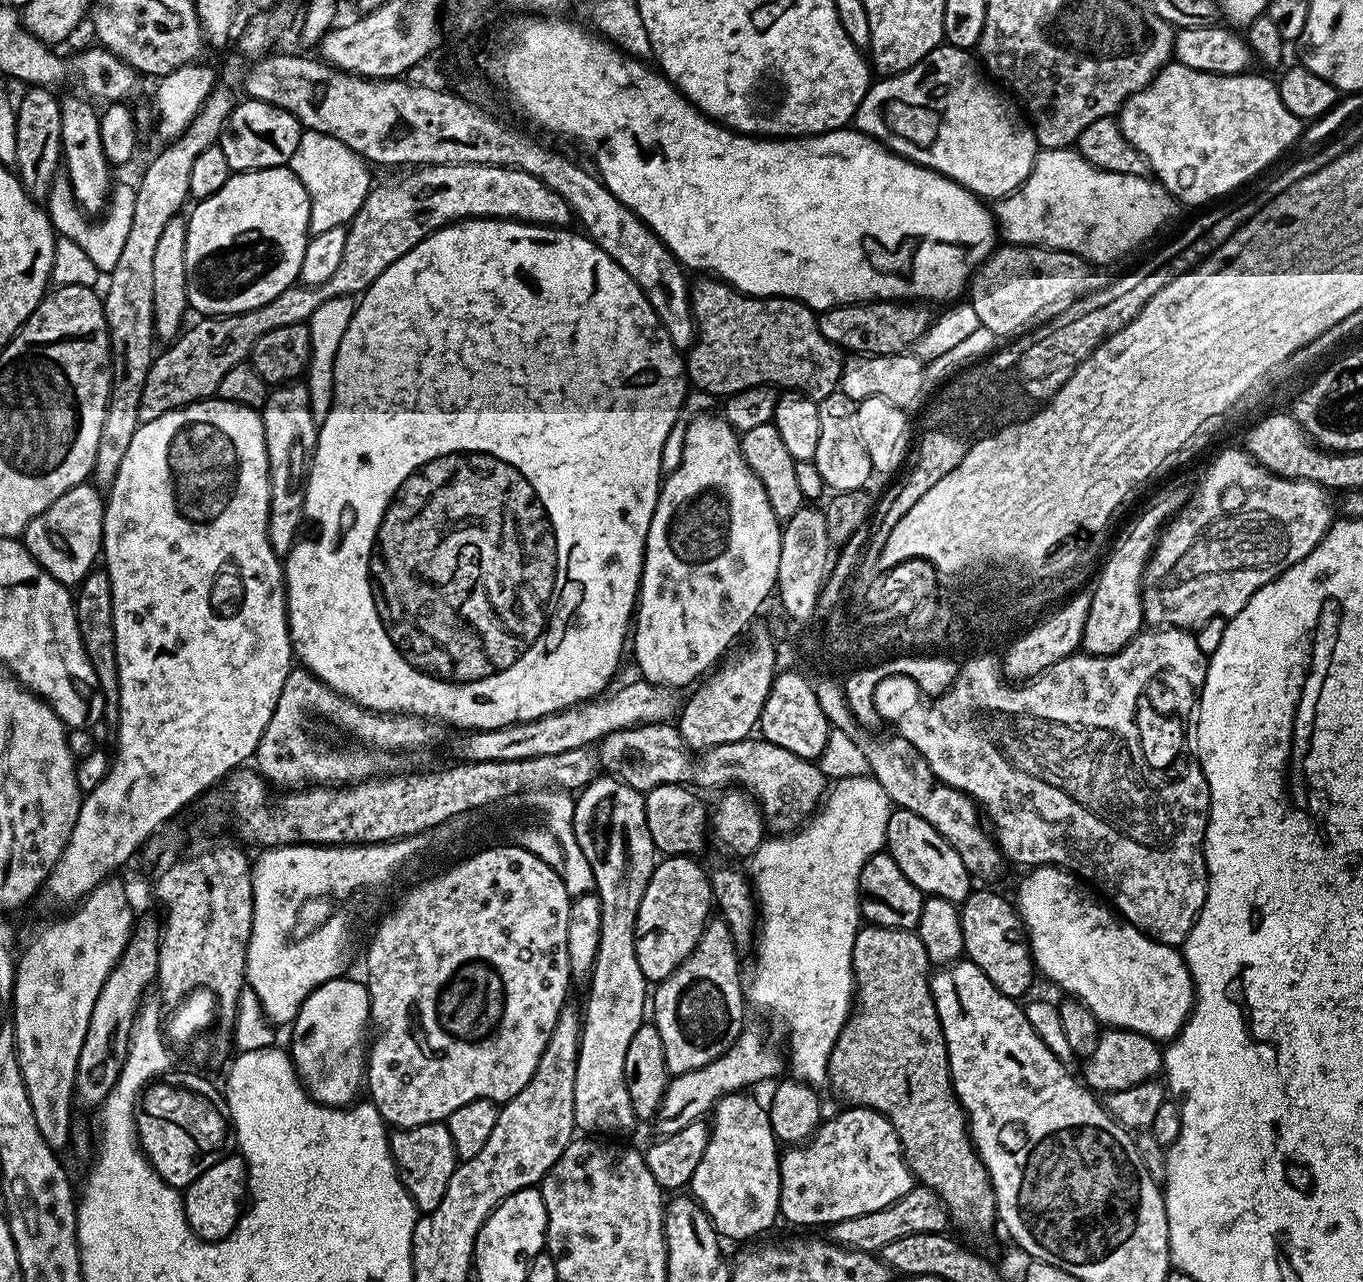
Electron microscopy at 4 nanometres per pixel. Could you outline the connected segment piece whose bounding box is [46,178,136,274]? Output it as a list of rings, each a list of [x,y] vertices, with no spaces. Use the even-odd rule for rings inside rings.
[[[57,178],[52,184],[52,189],[46,201],[46,211],[48,219],[52,221],[53,228],[57,235],[76,242],[90,261],[99,270],[99,273],[107,274],[114,270],[115,263],[118,262],[122,248],[126,244],[126,237],[130,232],[130,224],[134,222],[134,194],[135,187],[131,183],[118,183],[111,189],[110,199],[107,203],[106,211],[97,219],[97,224],[80,224],[82,212],[77,207],[76,200],[72,195],[71,182],[67,178]]]

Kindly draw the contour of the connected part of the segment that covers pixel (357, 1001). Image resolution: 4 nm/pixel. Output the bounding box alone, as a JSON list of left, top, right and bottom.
[290,978,370,1108]

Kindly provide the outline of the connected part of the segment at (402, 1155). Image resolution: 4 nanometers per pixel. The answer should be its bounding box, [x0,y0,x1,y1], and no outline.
[388,1123,458,1213]

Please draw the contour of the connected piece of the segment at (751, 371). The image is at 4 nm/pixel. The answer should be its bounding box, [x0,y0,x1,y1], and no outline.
[686,278,844,401]

